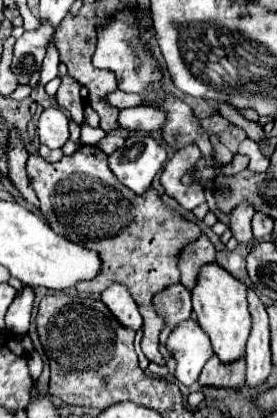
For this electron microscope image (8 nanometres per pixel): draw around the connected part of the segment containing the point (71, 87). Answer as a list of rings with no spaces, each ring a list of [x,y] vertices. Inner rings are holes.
[[[62,76],[62,84],[56,92],[56,102],[68,110],[72,120],[80,126],[80,120],[84,120],[84,110],[82,110],[82,98],[80,98],[80,84],[72,80],[70,76]]]

